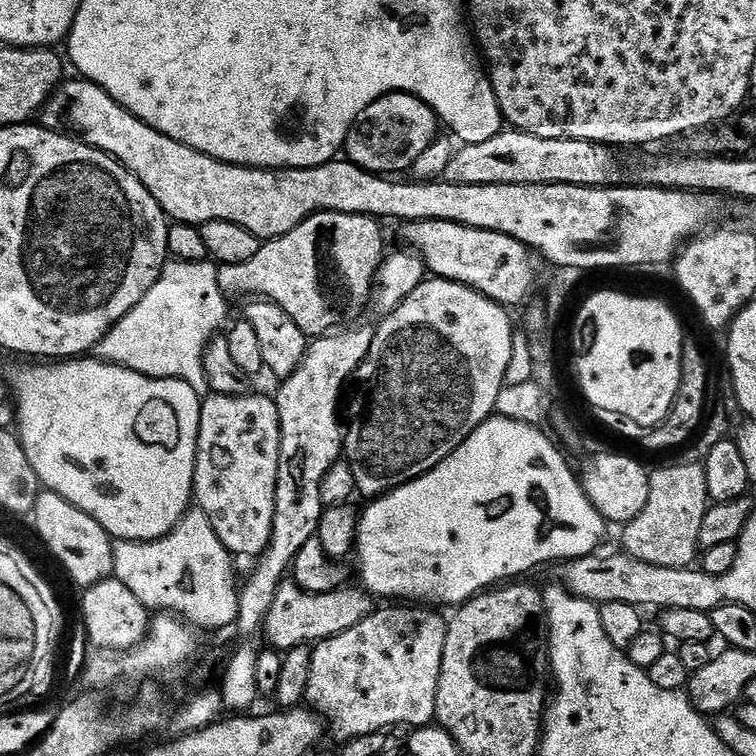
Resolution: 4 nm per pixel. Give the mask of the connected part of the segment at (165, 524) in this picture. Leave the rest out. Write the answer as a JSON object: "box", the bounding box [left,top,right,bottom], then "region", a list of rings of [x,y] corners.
{"box":[14,358,201,540],"region":[[[64,358],[59,362],[28,362],[16,372],[14,380],[14,403],[18,421],[18,435],[41,485],[47,491],[57,492],[70,503],[92,515],[108,535],[116,540],[160,540],[178,526],[180,519],[190,511],[193,503],[192,487],[196,469],[196,447],[200,429],[201,393],[191,388],[185,380],[159,380],[146,374],[138,374],[121,364],[111,364],[95,358]]]}

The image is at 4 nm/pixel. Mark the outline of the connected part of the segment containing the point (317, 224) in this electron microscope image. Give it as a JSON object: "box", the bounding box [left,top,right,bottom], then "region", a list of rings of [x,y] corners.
{"box":[218,212,384,338],"region":[[[317,212],[315,216],[308,220],[303,220],[298,227],[290,230],[290,234],[279,236],[273,240],[265,240],[260,245],[258,254],[254,254],[254,258],[250,258],[250,262],[242,262],[241,264],[222,264],[218,267],[218,282],[220,289],[224,291],[224,295],[229,298],[235,296],[244,296],[243,298],[256,297],[265,300],[272,300],[278,306],[282,306],[282,310],[286,310],[286,314],[290,314],[290,318],[294,318],[294,322],[298,322],[298,326],[302,326],[302,330],[310,338],[319,338],[327,336],[343,320],[352,320],[368,303],[372,300],[372,287],[376,284],[376,275],[380,272],[380,263],[384,260],[384,232],[380,229],[381,221],[374,216],[363,216],[362,214],[342,214],[341,212]]]}

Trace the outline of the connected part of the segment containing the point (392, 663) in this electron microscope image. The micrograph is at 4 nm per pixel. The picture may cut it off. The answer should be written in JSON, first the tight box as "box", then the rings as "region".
{"box":[306,606,448,742],"region":[[[396,606],[374,610],[358,626],[342,630],[342,634],[319,641],[312,648],[306,700],[313,712],[326,721],[330,736],[347,742],[374,734],[383,728],[407,724],[409,729],[427,728],[436,720],[438,678],[442,670],[442,654],[446,646],[448,620],[428,606]]]}

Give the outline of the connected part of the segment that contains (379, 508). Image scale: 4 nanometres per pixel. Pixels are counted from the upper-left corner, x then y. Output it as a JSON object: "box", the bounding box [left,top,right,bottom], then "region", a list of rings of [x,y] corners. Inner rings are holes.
{"box":[354,414,606,606],"region":[[[493,414],[483,420],[465,440],[449,454],[445,460],[438,462],[438,466],[431,468],[426,474],[422,474],[417,480],[396,488],[393,492],[385,492],[371,501],[368,509],[360,512],[360,529],[356,535],[356,546],[354,549],[354,560],[360,563],[359,583],[368,589],[375,597],[397,596],[400,602],[423,602],[428,606],[440,606],[436,604],[452,604],[459,606],[481,592],[499,585],[501,582],[520,578],[523,572],[536,568],[539,564],[548,564],[551,560],[567,562],[577,560],[583,556],[591,556],[597,551],[596,548],[604,540],[604,528],[606,521],[593,506],[585,485],[576,481],[568,460],[556,449],[556,444],[541,429],[534,424],[527,424],[521,420],[508,418],[499,414]]]}

